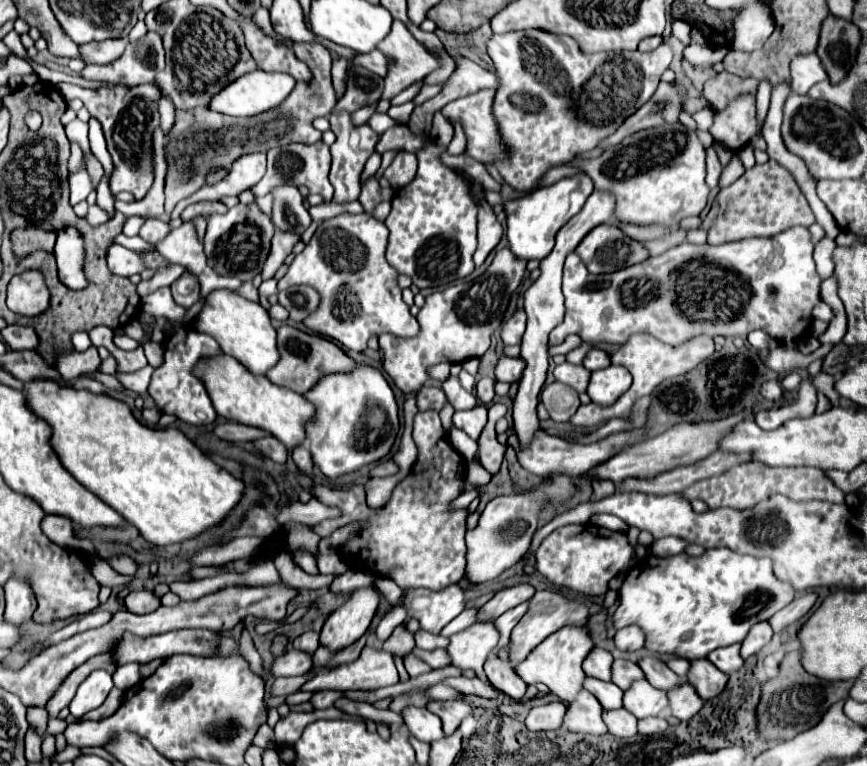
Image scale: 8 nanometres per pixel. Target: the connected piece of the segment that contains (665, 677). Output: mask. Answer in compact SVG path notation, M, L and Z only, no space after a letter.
M644 658L638 662L638 666L642 668L646 680L658 688L658 690L672 690L672 688L678 688L682 684L682 678L678 678L662 660L658 658Z

